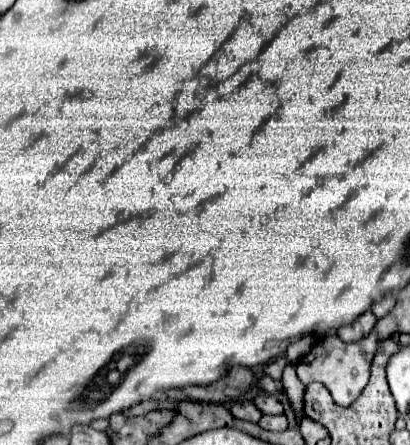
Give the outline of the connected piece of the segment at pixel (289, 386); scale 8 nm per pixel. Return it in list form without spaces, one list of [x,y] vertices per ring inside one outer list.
[[[289,362],[285,372],[283,372],[283,386],[285,386],[285,392],[291,400],[291,406],[293,406],[293,412],[297,412],[299,418],[303,418],[303,394],[305,394],[305,386],[299,382],[297,374],[295,374],[295,366]]]

